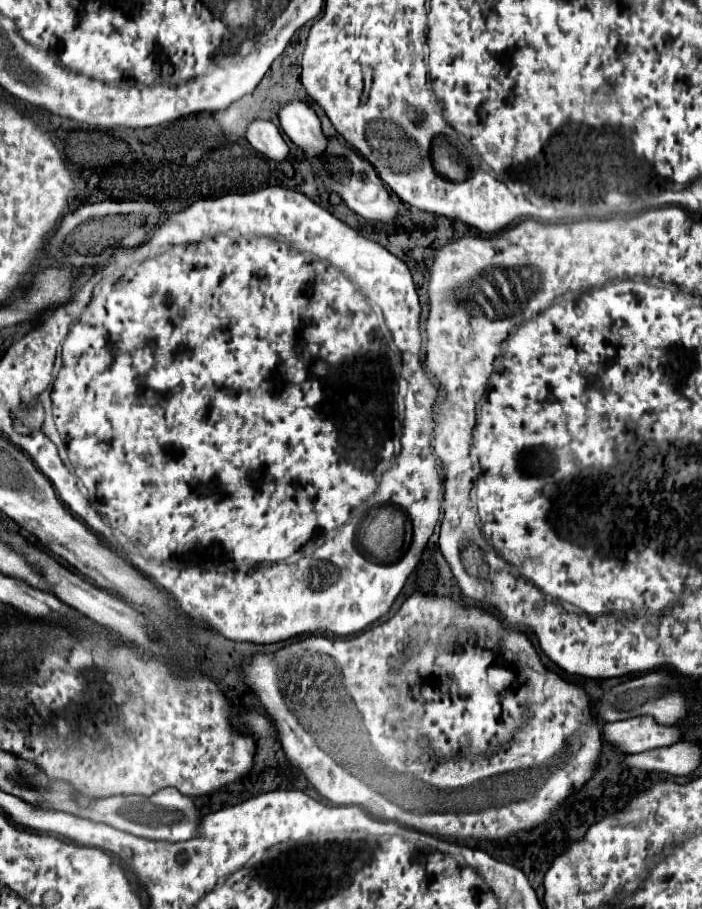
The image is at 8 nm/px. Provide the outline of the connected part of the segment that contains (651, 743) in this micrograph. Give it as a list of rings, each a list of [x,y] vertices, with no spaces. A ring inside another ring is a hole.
[[[632,717],[604,725],[604,739],[622,753],[642,753],[648,749],[668,747],[680,739],[680,731],[656,725],[652,717]]]

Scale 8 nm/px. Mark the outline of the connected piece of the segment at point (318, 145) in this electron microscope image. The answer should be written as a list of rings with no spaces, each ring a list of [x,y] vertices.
[[[288,101],[280,113],[280,127],[284,133],[304,149],[306,155],[320,155],[326,149],[326,137],[320,129],[320,119],[312,107],[308,107],[306,101]]]

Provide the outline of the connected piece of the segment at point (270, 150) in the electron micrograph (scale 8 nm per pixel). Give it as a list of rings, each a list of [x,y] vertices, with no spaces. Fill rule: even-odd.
[[[264,119],[252,121],[248,125],[246,139],[256,151],[260,151],[262,155],[266,155],[274,161],[282,161],[288,155],[288,145],[282,139],[280,129],[274,127],[272,121],[264,121]]]

